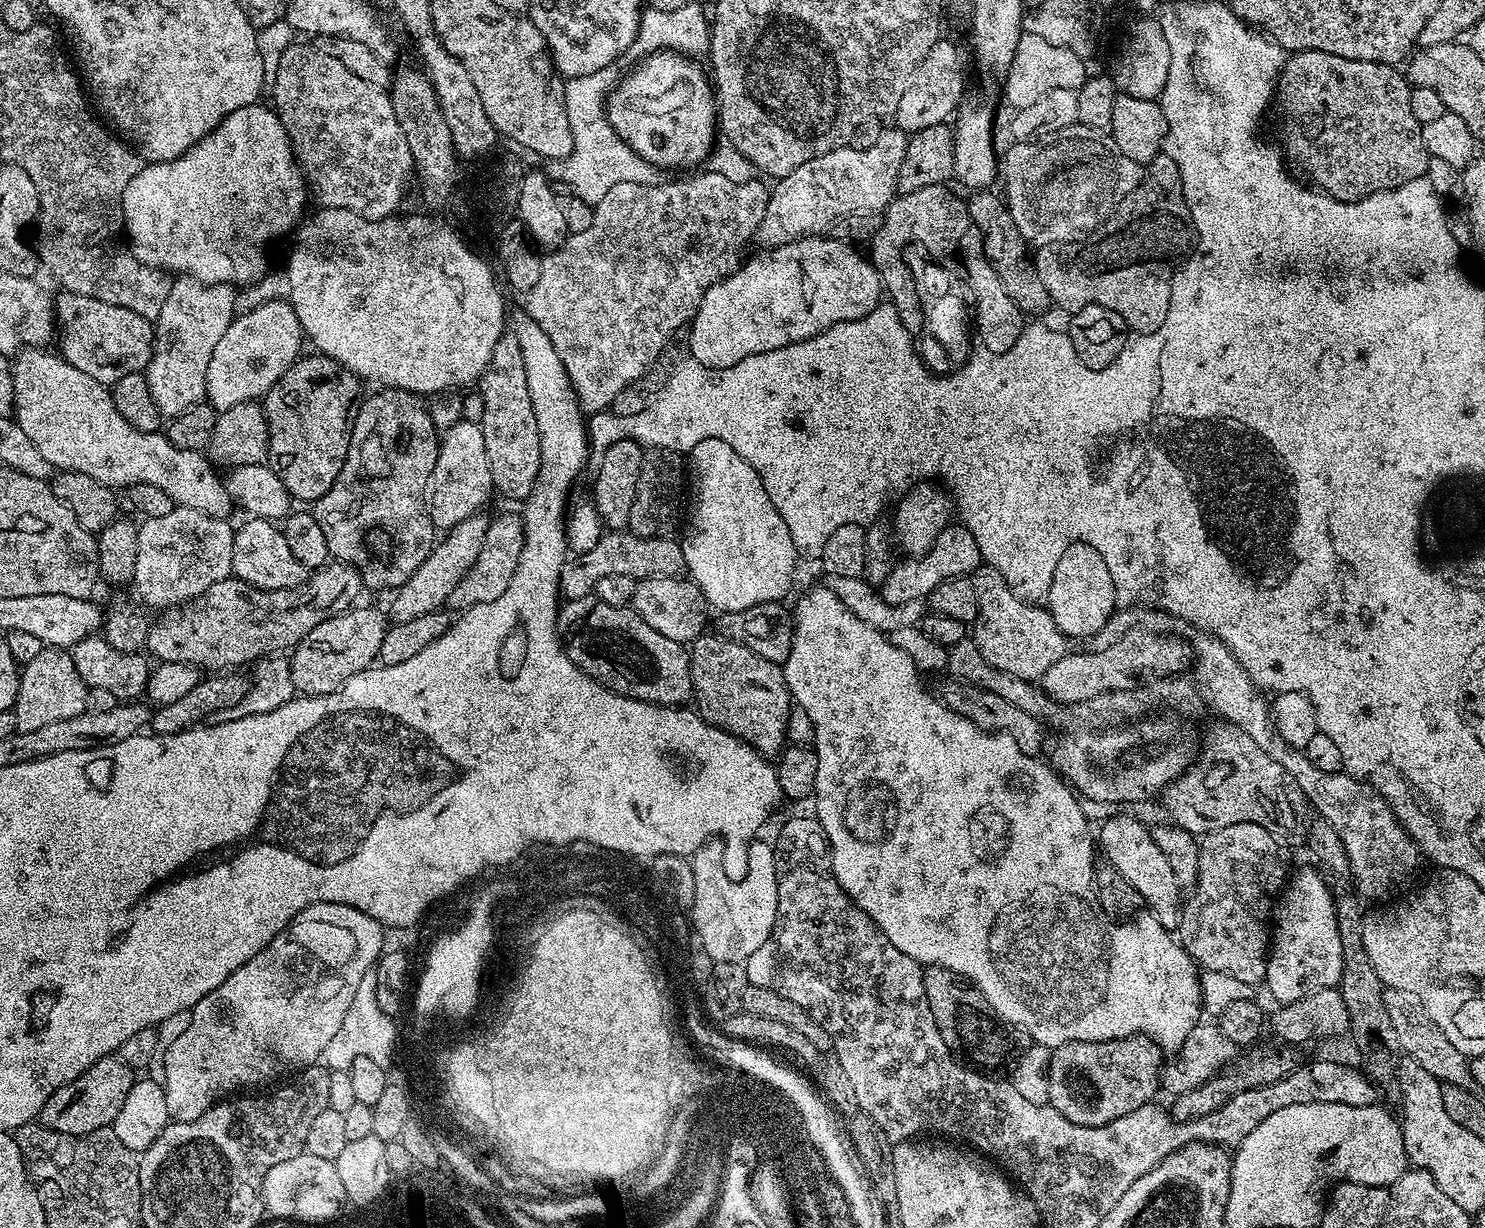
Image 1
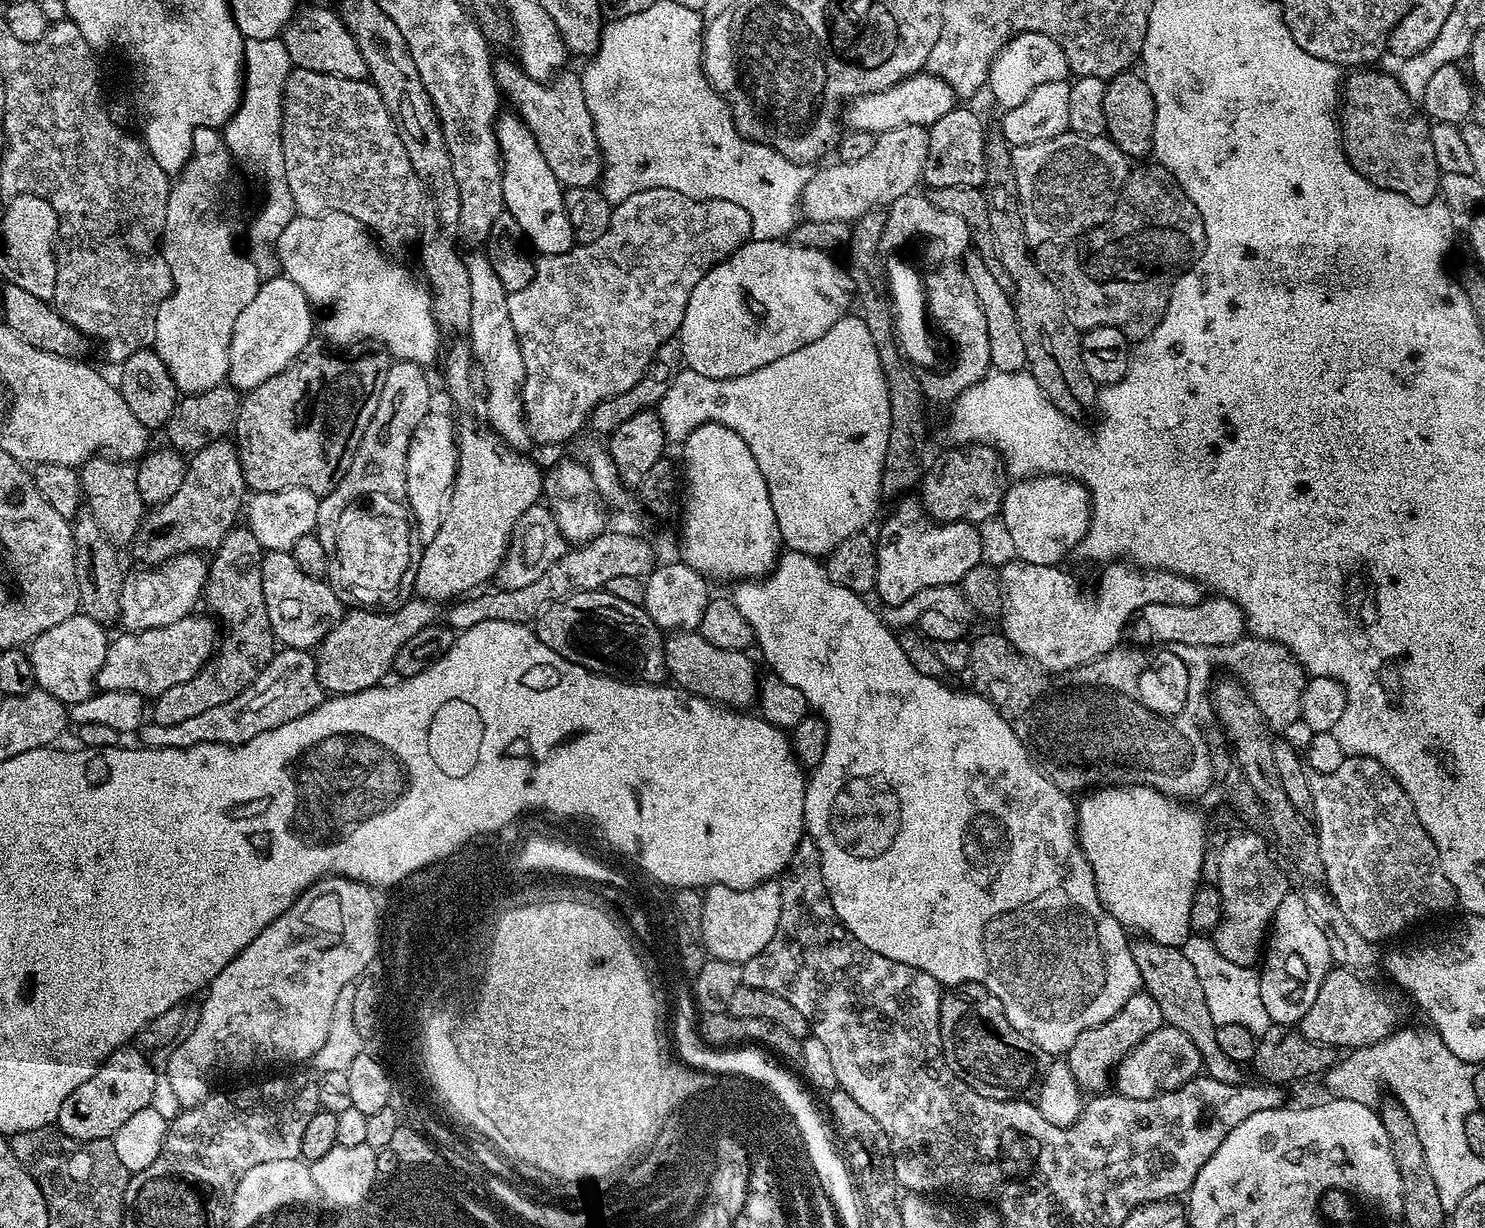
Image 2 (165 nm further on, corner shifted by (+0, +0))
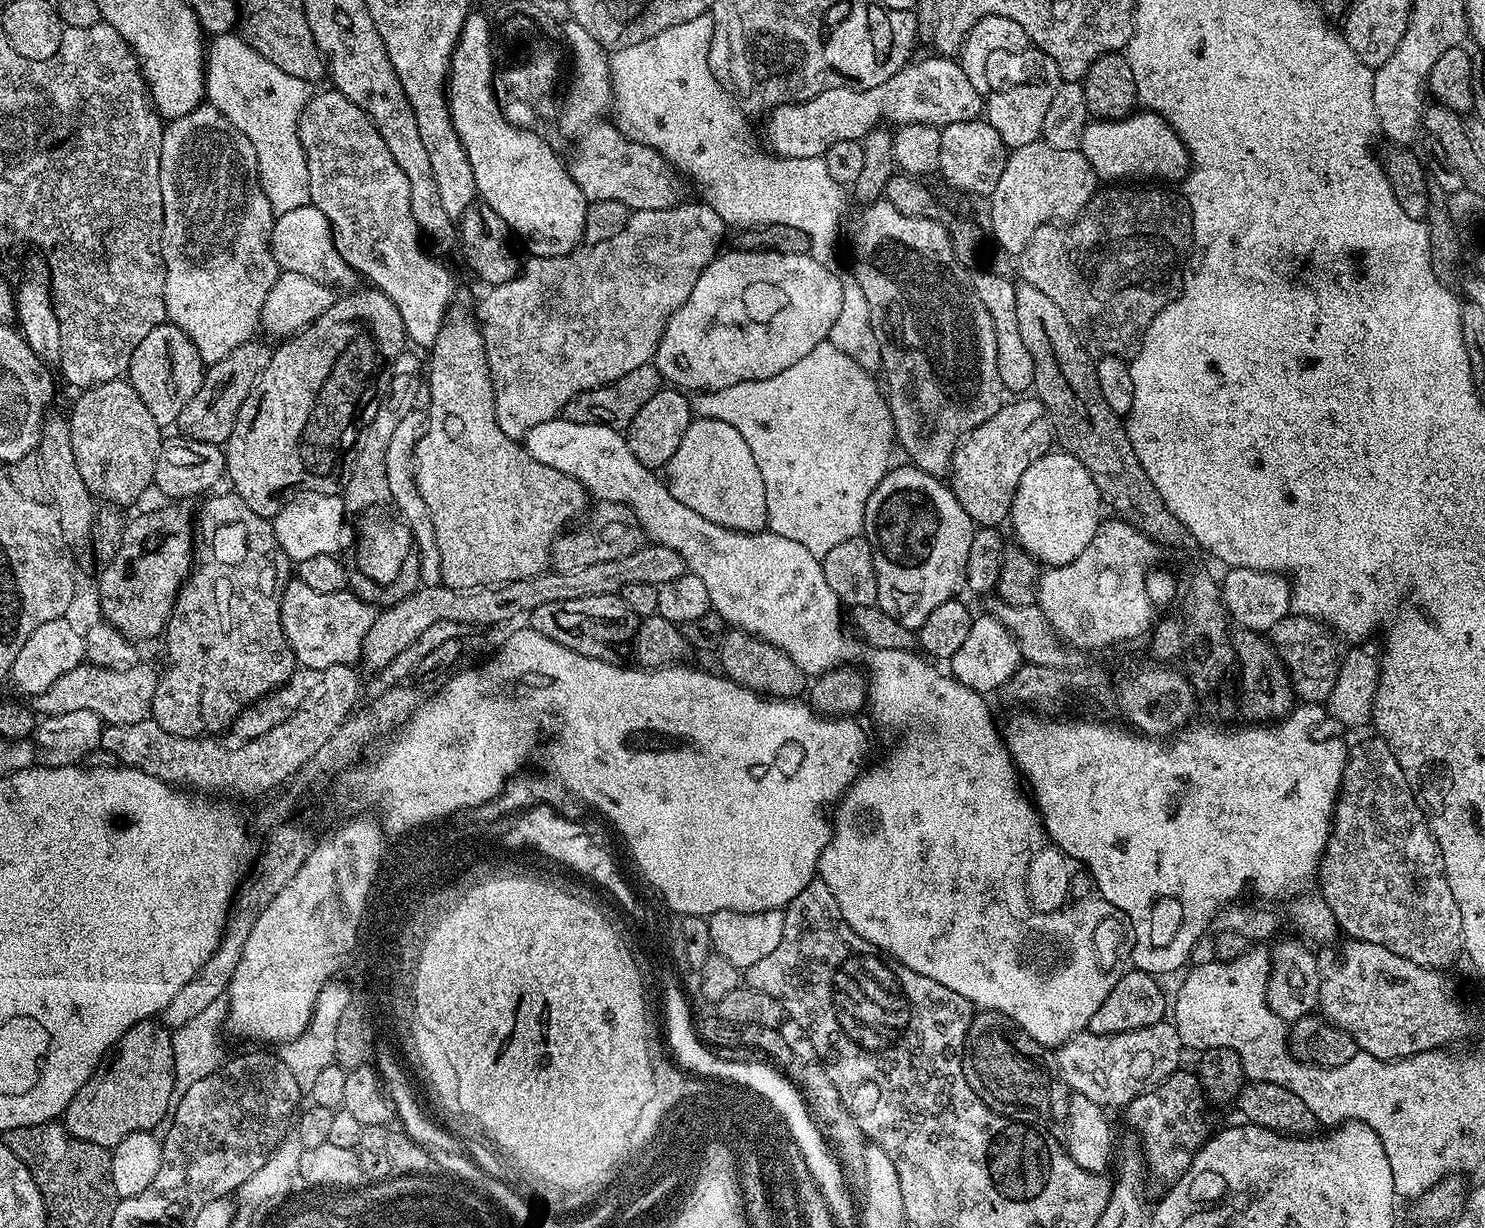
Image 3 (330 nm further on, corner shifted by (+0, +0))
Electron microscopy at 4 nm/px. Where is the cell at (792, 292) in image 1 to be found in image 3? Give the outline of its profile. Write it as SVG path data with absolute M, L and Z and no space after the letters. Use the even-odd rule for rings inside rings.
M725 251L702 270L690 298L668 320L654 357L656 369L669 385L681 390L713 392L738 382L754 382L782 374L798 358L806 358L814 346L828 340L838 310L842 310L842 282L815 256L777 252Z

